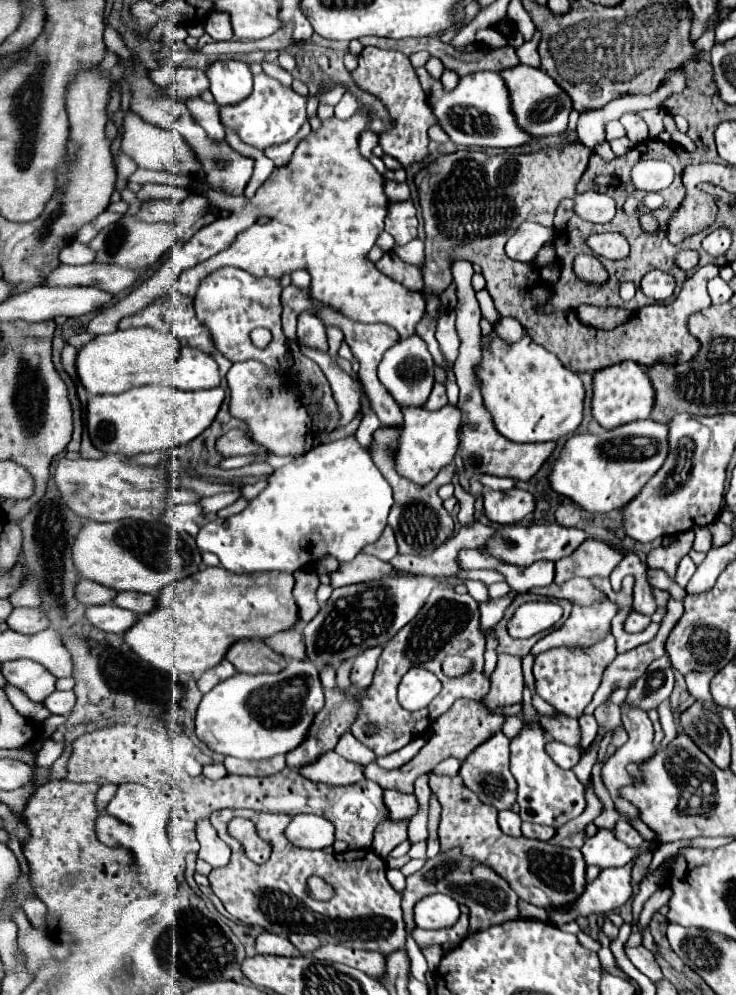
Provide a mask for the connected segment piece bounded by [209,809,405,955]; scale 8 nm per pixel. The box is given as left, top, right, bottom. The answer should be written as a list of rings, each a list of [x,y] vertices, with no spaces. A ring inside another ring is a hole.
[[[219,811],[211,815],[211,825],[217,829],[219,837],[231,847],[231,863],[223,869],[213,869],[209,875],[213,893],[223,901],[231,917],[261,925],[269,933],[289,935],[289,933],[313,933],[323,943],[339,943],[351,949],[379,951],[389,955],[391,951],[405,945],[405,921],[401,909],[401,893],[397,893],[385,879],[387,865],[371,849],[367,851],[343,851],[327,855],[325,851],[299,849],[287,843],[283,827],[291,821],[291,815],[271,815],[259,811]],[[233,817],[245,817],[255,823],[255,829],[263,841],[273,847],[269,863],[257,865],[247,859],[245,849],[227,833],[227,823]],[[317,875],[335,887],[335,897],[331,901],[319,903],[307,897],[305,885],[307,877]]]

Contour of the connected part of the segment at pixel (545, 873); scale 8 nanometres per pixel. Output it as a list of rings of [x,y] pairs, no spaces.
[[[429,773],[429,787],[441,801],[441,823],[439,823],[439,841],[441,851],[459,847],[463,855],[471,855],[481,863],[487,863],[499,871],[515,889],[519,899],[533,903],[545,911],[569,909],[581,895],[587,885],[585,881],[585,859],[579,849],[563,849],[537,839],[509,837],[497,825],[497,811],[479,803],[477,795],[463,787],[459,775],[455,777],[437,777]]]

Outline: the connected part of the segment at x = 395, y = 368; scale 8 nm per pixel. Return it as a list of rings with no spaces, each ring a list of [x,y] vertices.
[[[411,335],[411,339],[401,339],[387,355],[377,369],[379,381],[387,387],[387,391],[397,399],[399,407],[423,407],[431,389],[433,389],[433,357],[427,351],[427,343],[419,335]]]

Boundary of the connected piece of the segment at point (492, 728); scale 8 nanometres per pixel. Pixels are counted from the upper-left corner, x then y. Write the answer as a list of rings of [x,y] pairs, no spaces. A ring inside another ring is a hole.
[[[458,699],[451,708],[443,713],[433,723],[433,735],[431,735],[431,743],[427,743],[427,747],[423,747],[423,751],[419,751],[419,755],[415,755],[415,759],[411,759],[411,763],[387,771],[375,763],[364,766],[364,773],[367,779],[379,783],[383,789],[397,789],[397,791],[413,791],[413,783],[419,775],[429,773],[439,761],[447,759],[447,757],[455,757],[457,761],[465,761],[469,757],[469,753],[473,753],[479,745],[483,745],[487,739],[491,739],[495,733],[501,731],[503,723],[505,723],[504,714],[489,713],[486,707],[480,701]]]

